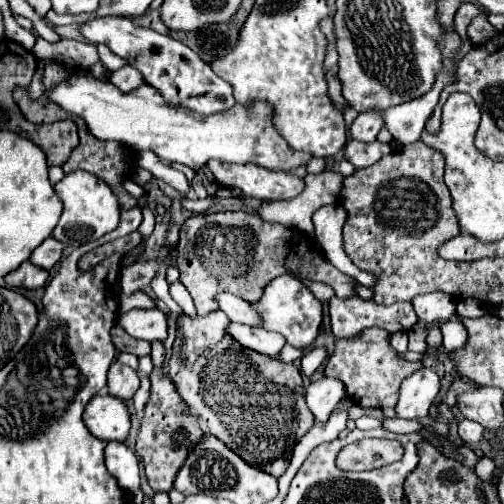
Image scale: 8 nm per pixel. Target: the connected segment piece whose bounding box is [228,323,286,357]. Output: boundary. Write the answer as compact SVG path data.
M230 323L230 335L240 341L240 345L246 345L248 349L254 349L258 353L270 355L270 357L278 357L286 339L274 331L266 331L266 329L254 329L248 325L238 325L238 323Z

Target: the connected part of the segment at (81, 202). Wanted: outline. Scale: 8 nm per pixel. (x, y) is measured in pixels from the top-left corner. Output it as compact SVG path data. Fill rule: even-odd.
M68 173L64 179L60 179L54 185L58 197L62 197L64 201L64 213L54 229L54 237L58 241L62 241L64 245L72 245L72 247L80 247L88 241L96 241L102 235L114 231L120 223L120 203L116 199L116 195L110 191L110 187L100 181L98 177L90 175L90 173Z

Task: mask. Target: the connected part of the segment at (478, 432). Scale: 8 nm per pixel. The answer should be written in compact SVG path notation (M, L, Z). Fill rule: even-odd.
M462 419L462 421L458 423L458 435L460 435L460 439L462 439L464 443L476 443L476 441L480 441L482 433L484 433L482 425L478 425L478 423L474 423L474 421Z

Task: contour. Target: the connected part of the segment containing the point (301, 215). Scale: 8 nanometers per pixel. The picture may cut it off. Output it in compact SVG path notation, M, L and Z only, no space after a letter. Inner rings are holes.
M322 171L318 175L306 175L304 183L306 187L298 197L290 201L270 201L262 205L258 213L266 221L278 221L282 225L290 225L314 239L312 213L338 199L338 191L342 187L342 175L334 171Z

